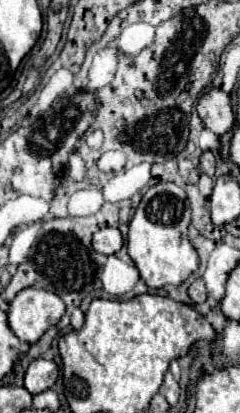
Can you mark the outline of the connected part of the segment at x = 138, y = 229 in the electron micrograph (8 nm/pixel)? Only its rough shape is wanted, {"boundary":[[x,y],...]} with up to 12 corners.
{"boundary":[[174,182],[148,188],[126,240],[146,286],[198,268],[190,202]]}

